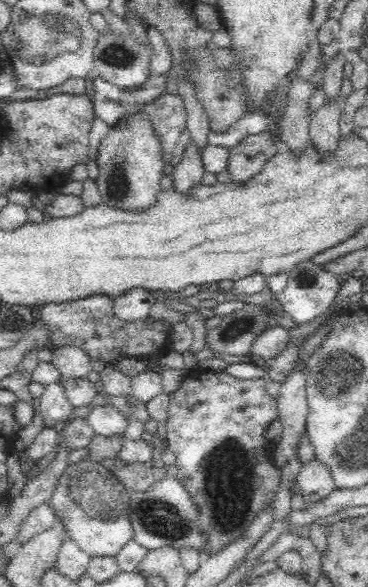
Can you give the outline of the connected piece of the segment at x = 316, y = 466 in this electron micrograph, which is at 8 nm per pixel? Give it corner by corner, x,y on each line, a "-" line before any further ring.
316,457
301,466
296,478
306,502
318,502
337,488
330,467

